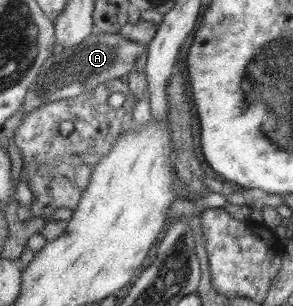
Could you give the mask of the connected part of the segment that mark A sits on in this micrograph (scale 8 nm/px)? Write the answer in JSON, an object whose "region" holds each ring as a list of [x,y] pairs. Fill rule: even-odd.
{"region":[[[94,32],[83,38],[73,48],[63,48],[59,53],[49,55],[39,67],[33,82],[28,86],[25,98],[21,103],[21,110],[27,114],[35,106],[45,102],[81,96],[85,91],[91,91],[98,84],[108,82],[113,78],[120,78],[134,68],[137,57],[147,48],[146,44],[139,44],[127,40],[119,33]]]}

